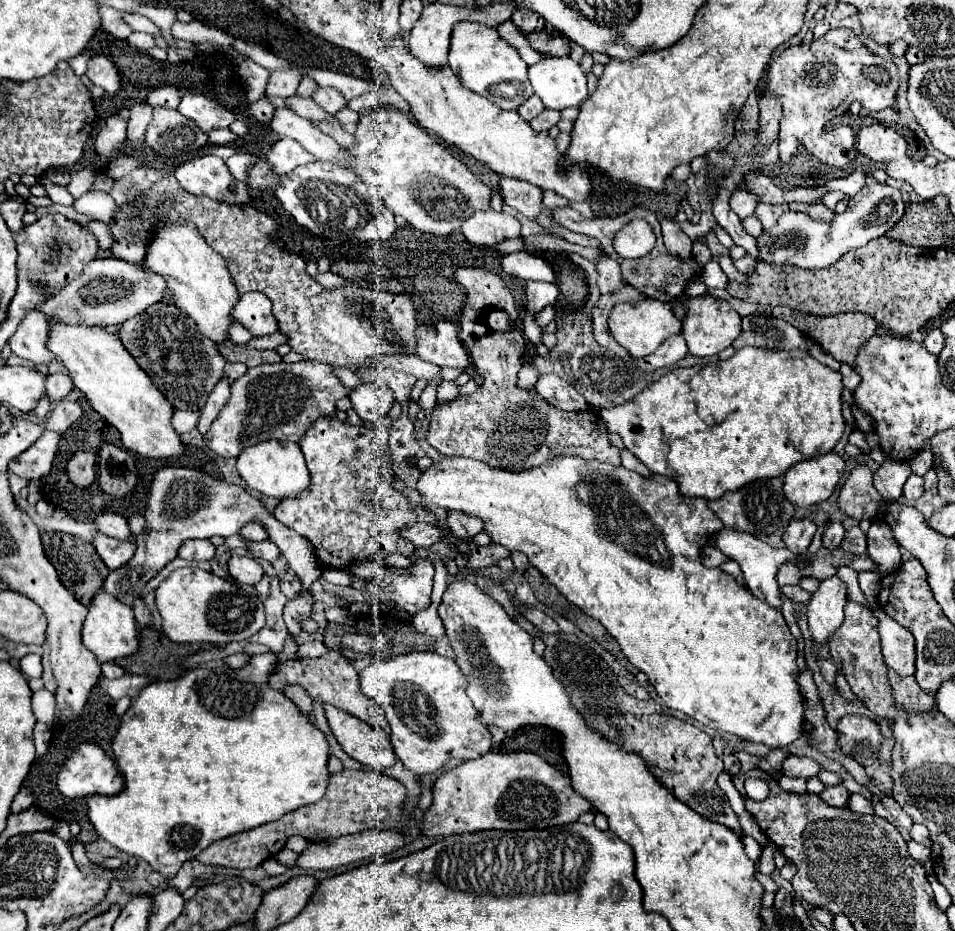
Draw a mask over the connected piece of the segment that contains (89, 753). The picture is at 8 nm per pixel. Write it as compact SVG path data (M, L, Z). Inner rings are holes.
M79 744L57 776L59 792L67 798L91 794L119 794L123 778L115 762L95 744Z

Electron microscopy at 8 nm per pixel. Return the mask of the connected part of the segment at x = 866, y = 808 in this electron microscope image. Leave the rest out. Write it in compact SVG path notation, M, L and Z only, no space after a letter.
M853 794L853 796L851 796L849 808L851 808L853 812L859 812L859 814L875 814L871 802L869 802L865 796L861 796L861 794Z

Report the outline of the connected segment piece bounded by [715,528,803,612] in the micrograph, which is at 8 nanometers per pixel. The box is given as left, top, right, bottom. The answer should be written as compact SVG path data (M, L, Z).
M723 528L717 536L715 536L715 546L725 552L731 560L735 560L739 566L741 566L741 572L747 580L747 588L751 590L751 594L757 598L757 600L763 600L765 604L769 604L771 608L775 610L783 610L783 602L781 602L781 590L779 586L775 584L775 572L779 568L779 564L783 564L783 560L790 560L794 563L798 563L803 566L802 562L798 561L798 555L789 552L787 548L783 550L777 550L777 548L771 548L769 544L761 542L759 538L751 536L749 532L737 532L733 528Z

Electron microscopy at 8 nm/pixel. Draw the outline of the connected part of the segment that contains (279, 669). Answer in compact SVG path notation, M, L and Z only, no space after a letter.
M339 644L337 648L329 650L325 656L321 658L293 658L293 660L285 660L283 664L277 664L275 670L271 672L269 676L269 686L283 692L289 684L299 684L307 690L307 694L311 696L311 700L315 702L321 702L321 704L331 704L339 710L345 710L347 714L383 730L383 732L389 732L389 724L383 716L383 710L377 708L377 704L373 700L369 700L367 696L363 696L361 692L361 686L359 686L359 680L357 680L357 670L353 666L351 660L347 660L343 654L341 654L343 646Z

